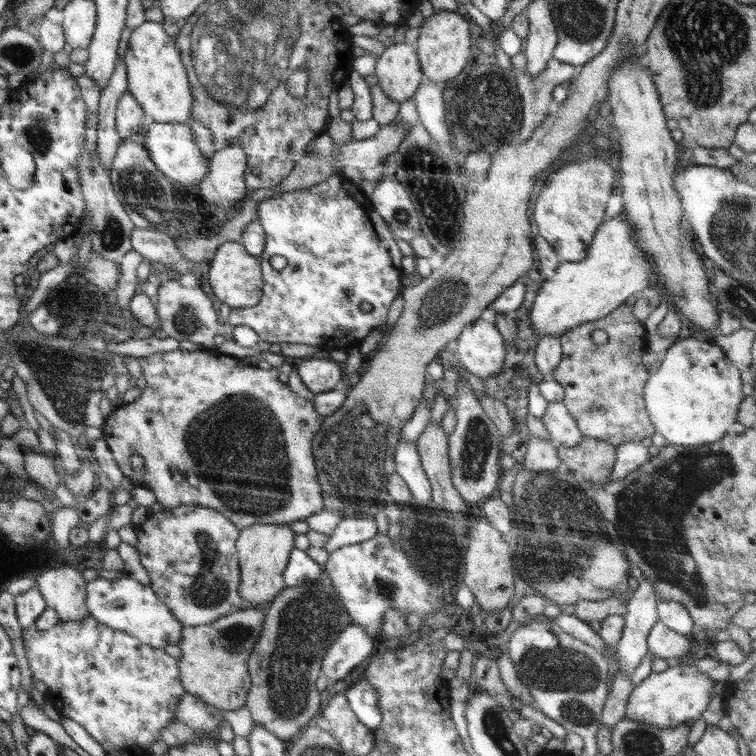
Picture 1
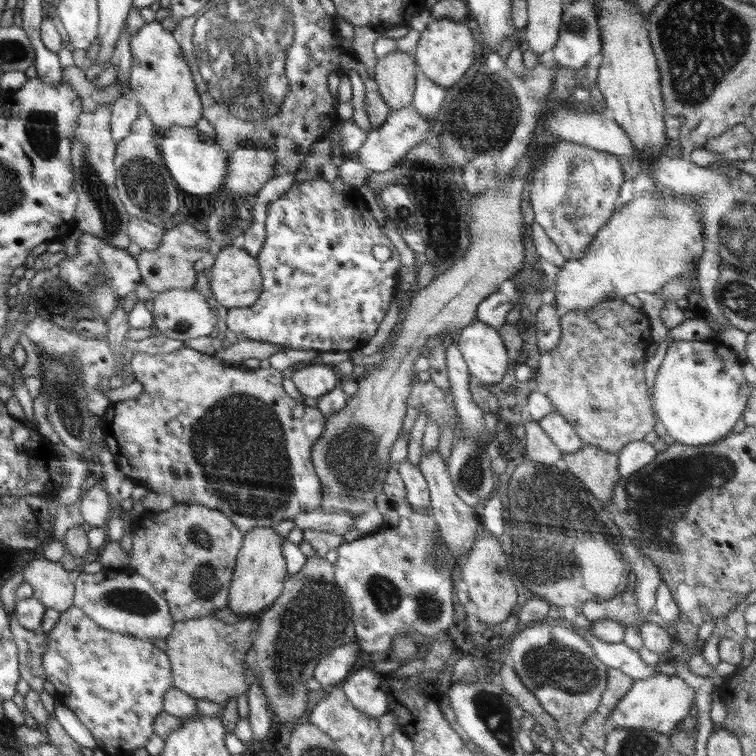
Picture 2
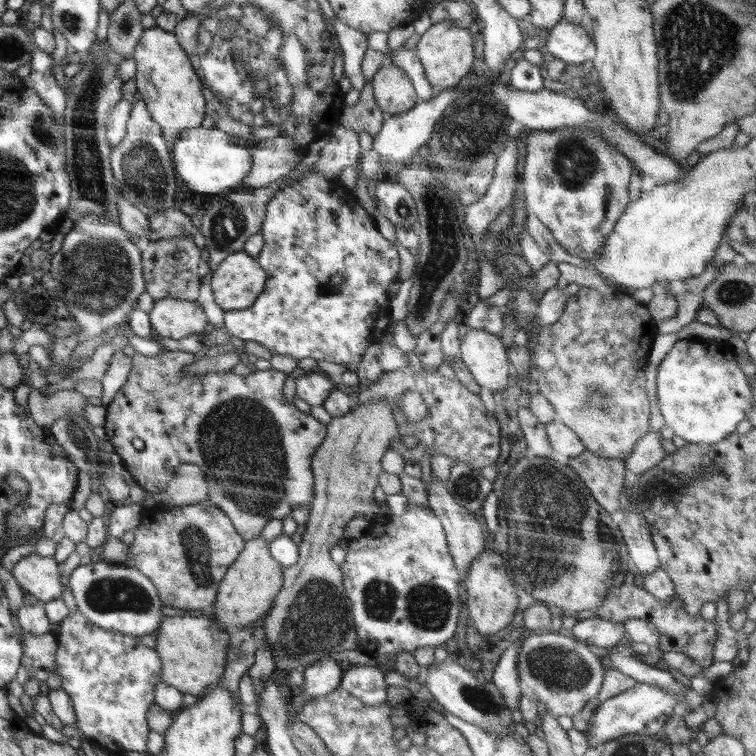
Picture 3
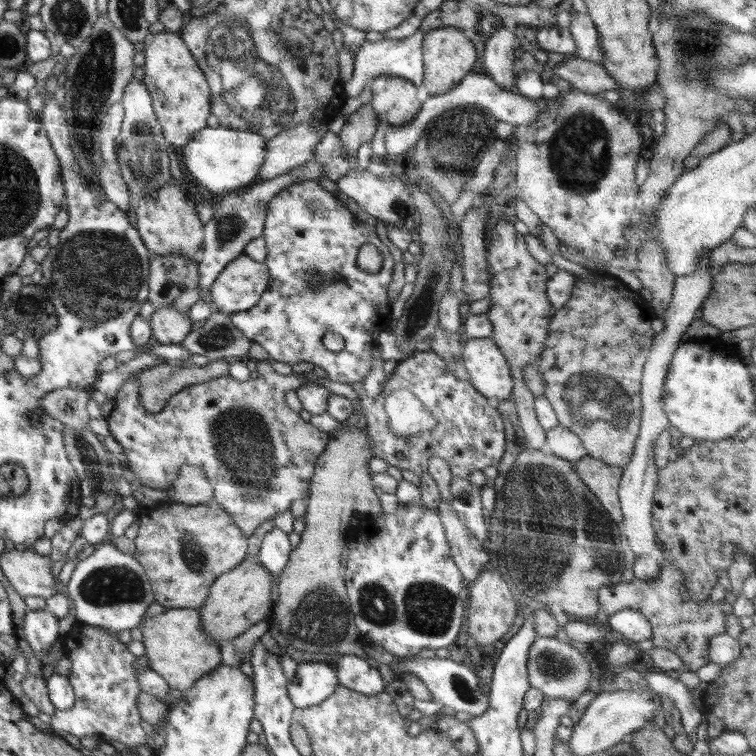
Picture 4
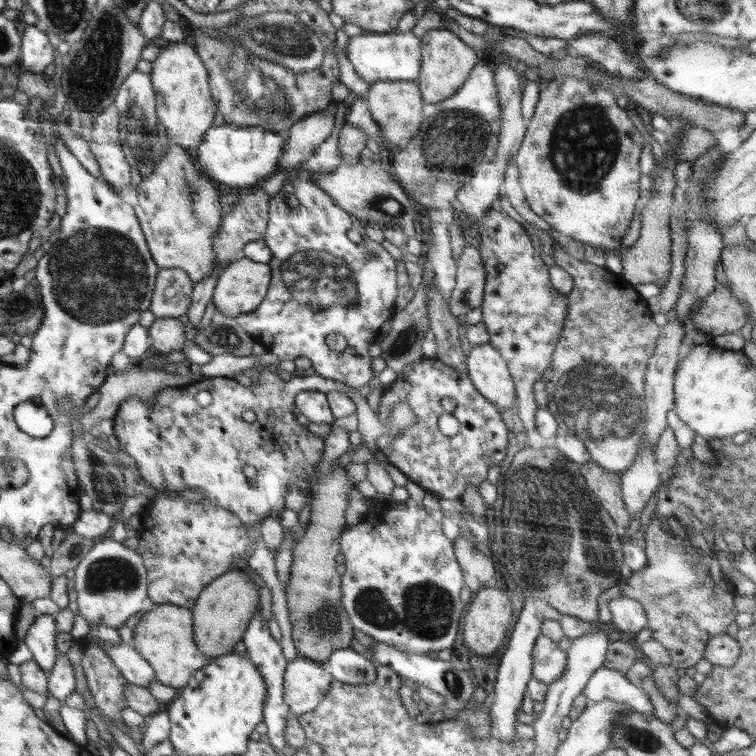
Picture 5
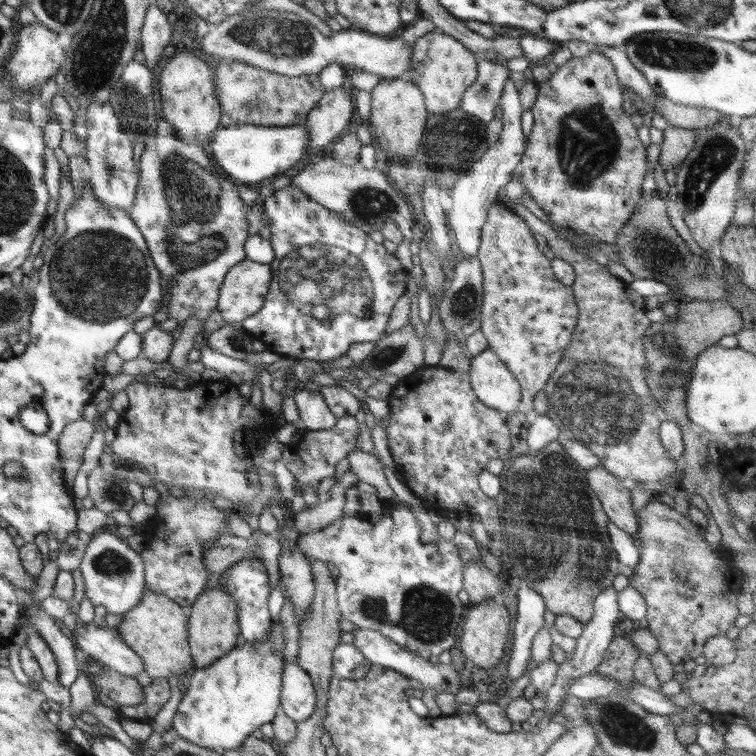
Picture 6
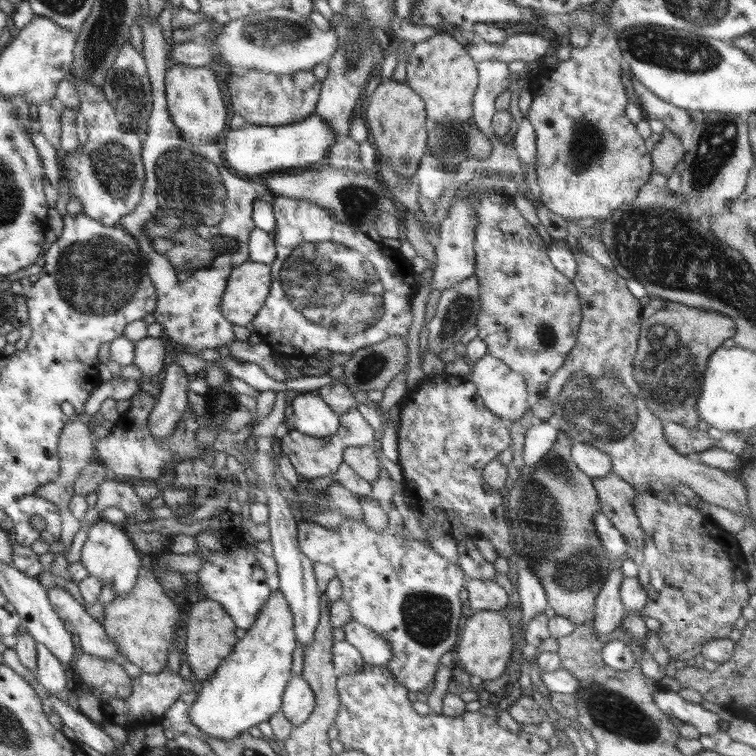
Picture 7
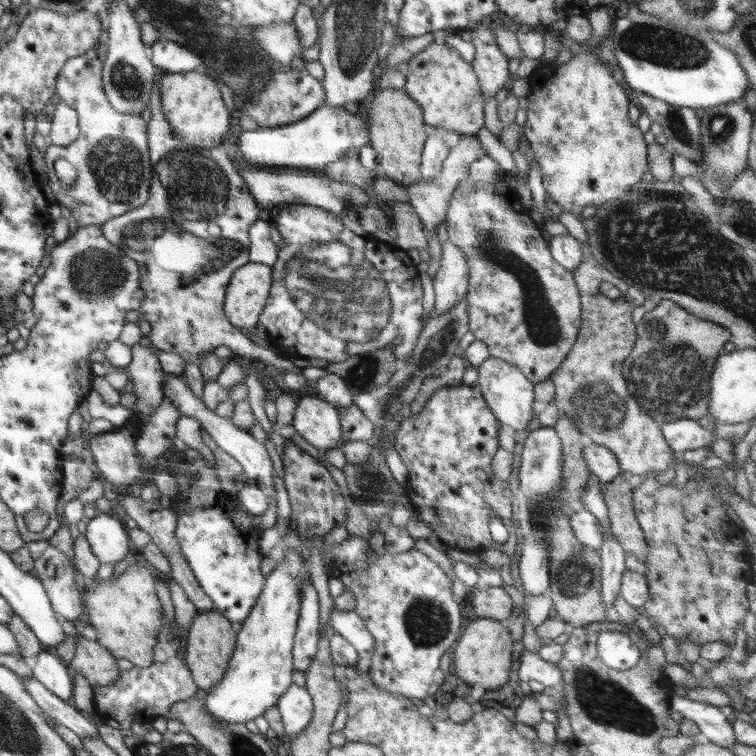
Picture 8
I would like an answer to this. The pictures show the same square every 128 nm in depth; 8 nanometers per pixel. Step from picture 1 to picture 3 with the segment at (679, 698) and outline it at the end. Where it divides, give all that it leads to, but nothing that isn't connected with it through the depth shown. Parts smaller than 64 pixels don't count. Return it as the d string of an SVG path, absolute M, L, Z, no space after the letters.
M635 682L624 692L597 705L585 732L590 748L600 749L605 742L626 734L640 733L659 736L665 722L678 710L677 698L655 685Z

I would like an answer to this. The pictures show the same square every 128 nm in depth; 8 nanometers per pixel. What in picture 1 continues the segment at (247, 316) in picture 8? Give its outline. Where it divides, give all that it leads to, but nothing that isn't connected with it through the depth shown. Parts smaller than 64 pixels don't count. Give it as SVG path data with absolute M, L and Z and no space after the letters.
M228 241L217 248L210 262L208 276L216 298L232 309L256 306L262 298L264 281L260 261L240 241Z

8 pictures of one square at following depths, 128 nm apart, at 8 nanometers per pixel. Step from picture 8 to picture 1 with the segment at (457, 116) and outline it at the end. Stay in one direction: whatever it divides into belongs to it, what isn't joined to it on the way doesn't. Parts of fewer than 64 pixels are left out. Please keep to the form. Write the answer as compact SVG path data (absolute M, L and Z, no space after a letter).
M441 10L431 15L420 28L420 36L415 44L425 80L442 85L467 68L473 43L469 21L462 15L456 11Z

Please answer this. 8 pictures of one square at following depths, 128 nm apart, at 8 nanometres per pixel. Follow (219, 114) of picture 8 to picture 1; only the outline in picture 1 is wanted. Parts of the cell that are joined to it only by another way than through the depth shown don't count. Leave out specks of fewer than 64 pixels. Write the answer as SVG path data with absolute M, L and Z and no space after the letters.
M144 22L132 30L128 40L128 52L124 56L127 68L128 90L134 95L137 103L147 114L149 121L160 123L185 123L192 120L193 98L189 78L183 65L180 51L172 38L166 34L162 24L158 22Z

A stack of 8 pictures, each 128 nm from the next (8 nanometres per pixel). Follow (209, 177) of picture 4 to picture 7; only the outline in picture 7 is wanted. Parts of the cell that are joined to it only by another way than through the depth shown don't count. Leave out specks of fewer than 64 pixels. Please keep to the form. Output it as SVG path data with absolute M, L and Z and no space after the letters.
M316 113L304 120L278 126L233 126L225 135L226 148L222 151L230 169L242 177L262 179L262 174L288 167L305 168L326 160L326 152L339 140L331 126Z

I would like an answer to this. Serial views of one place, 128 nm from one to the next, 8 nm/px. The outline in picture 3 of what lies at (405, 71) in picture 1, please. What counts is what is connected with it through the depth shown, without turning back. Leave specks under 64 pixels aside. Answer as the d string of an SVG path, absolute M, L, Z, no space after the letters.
M385 63L373 76L375 103L382 109L384 120L408 112L418 96L410 77L397 66Z

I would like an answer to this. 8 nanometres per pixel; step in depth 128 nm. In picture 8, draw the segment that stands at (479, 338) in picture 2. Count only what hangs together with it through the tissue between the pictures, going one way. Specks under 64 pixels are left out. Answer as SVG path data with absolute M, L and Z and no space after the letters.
M487 358L478 371L478 388L482 392L484 402L489 410L496 416L501 425L508 425L514 431L522 431L532 419L535 402L534 385L530 384L522 371L511 366L501 358Z

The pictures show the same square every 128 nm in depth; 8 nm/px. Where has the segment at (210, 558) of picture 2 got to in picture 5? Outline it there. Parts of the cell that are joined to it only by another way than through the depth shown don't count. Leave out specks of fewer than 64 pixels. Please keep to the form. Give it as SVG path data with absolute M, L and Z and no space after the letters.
M166 494L154 499L148 518L143 520L138 529L139 545L136 550L147 570L147 595L150 600L154 603L170 603L191 609L206 585L232 569L233 562L244 556L245 548L250 542L246 529L232 512L212 505L208 498L195 502Z

